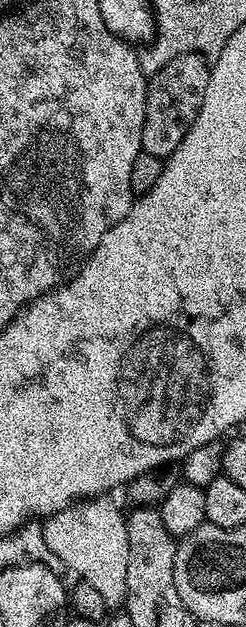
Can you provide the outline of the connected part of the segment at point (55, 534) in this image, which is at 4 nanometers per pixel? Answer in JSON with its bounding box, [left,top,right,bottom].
[43,495,127,610]

